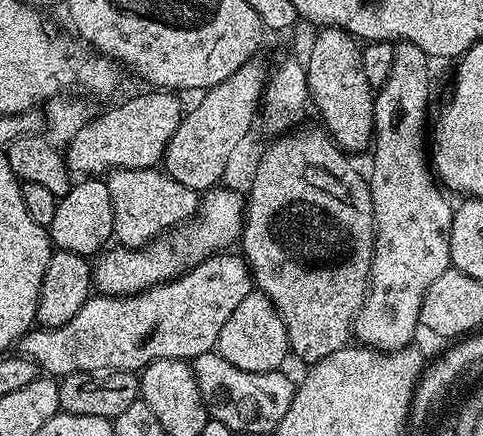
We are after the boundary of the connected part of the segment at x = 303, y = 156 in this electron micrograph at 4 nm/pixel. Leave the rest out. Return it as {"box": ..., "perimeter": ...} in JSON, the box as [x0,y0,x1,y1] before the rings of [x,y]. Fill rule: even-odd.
{"box":[240,128,374,366],"perimeter":[[[295,128],[285,135],[274,139],[274,142],[266,149],[266,154],[258,161],[254,169],[254,178],[250,181],[250,197],[244,201],[244,220],[242,223],[242,235],[240,238],[241,256],[245,257],[250,266],[250,275],[257,292],[268,295],[280,315],[284,319],[284,327],[288,331],[288,343],[290,352],[296,358],[306,361],[307,366],[315,365],[320,359],[332,355],[332,351],[345,349],[352,341],[354,320],[358,312],[362,310],[366,302],[366,295],[370,292],[370,268],[372,267],[372,255],[374,254],[374,204],[370,195],[369,180],[353,165],[351,158],[330,138],[330,134],[318,129]]]}

